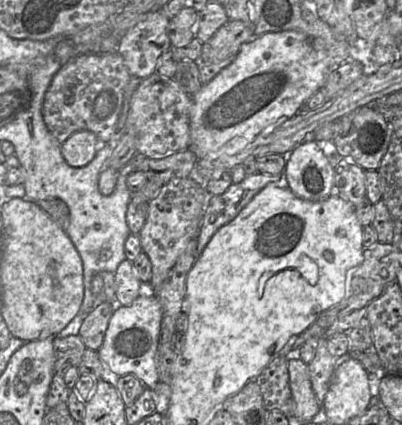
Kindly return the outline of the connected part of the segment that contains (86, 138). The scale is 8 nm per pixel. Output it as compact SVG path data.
M81 130L61 145L61 153L68 165L84 167L94 159L99 146L100 141L94 133Z

